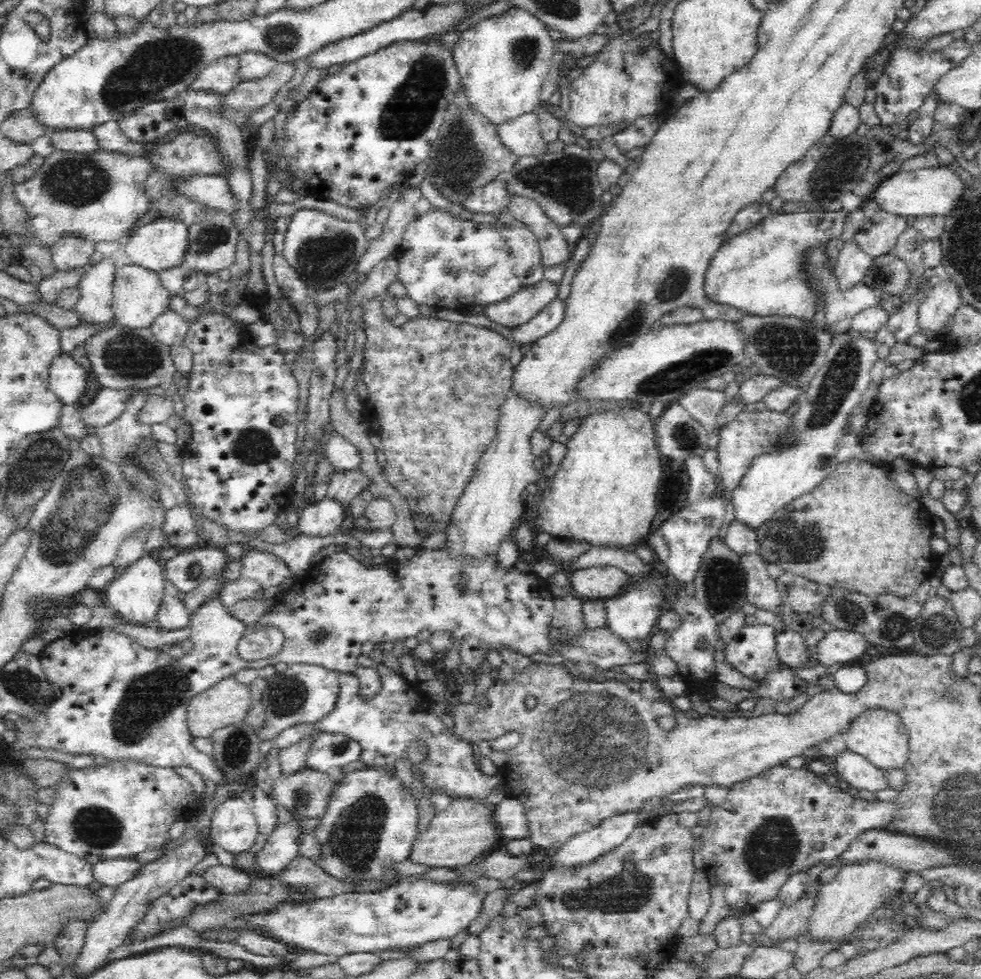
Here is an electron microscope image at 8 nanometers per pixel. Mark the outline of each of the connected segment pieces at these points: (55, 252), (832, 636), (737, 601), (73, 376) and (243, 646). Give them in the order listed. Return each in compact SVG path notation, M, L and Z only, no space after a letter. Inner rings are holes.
M70 237L50 250L53 263L60 271L84 270L90 265L90 255L95 250L93 243Z
M835 628L826 633L821 642L821 661L824 665L836 662L847 664L861 656L871 645L864 632L849 628Z
M719 538L712 539L693 579L693 593L696 598L712 613L718 622L730 616L733 612L742 610L748 602L745 589L744 569L740 566L739 556L735 550L726 546Z
M62 349L48 366L48 384L63 402L77 402L85 392L86 370Z
M244 622L236 644L236 652L246 660L262 658L274 652L283 642L283 632L274 622Z

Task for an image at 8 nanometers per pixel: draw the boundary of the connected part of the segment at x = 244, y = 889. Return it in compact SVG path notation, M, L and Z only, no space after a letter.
M218 864L211 866L203 876L220 893L243 895L250 892L252 876L244 870Z

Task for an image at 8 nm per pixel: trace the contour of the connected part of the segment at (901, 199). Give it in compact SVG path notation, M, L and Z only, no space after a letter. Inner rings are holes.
M938 164L933 168L914 168L914 170L902 170L888 174L886 178L882 178L874 190L868 194L867 200L872 201L878 208L891 212L895 215L916 216L918 214L932 214L939 212L946 214L954 200L956 194L960 192L962 186L961 178L956 172L950 170L946 166Z

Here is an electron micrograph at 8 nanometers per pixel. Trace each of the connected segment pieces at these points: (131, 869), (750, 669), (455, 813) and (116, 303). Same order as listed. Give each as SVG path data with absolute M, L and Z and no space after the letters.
M134 855L122 859L97 862L93 866L93 873L96 881L104 885L119 886L121 883L136 877L150 863L138 860Z
M746 624L740 628L727 646L727 661L742 674L762 679L762 672L779 658L774 650L772 625Z
M462 798L452 800L446 812L431 819L428 830L418 837L411 858L418 863L458 869L473 864L480 854L488 855L500 849L506 840L497 823L497 806L488 798Z
M123 261L115 272L111 310L113 319L118 321L119 326L129 328L147 328L169 308L169 292L161 284L156 273L143 269L141 266Z

